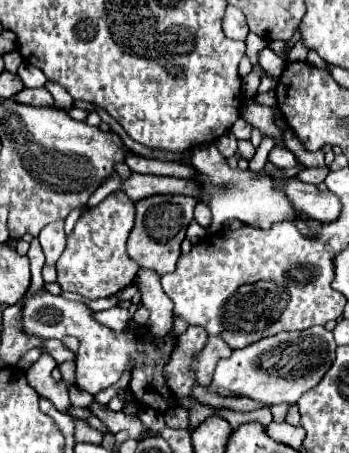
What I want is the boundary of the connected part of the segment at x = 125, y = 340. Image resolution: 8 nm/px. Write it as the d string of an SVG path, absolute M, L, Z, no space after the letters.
M41 291L23 301L23 329L37 337L53 337L61 339L65 335L73 335L79 339L80 347L75 355L77 387L83 391L97 395L99 391L111 387L121 379L129 361L131 363L131 381L129 391L137 399L141 407L151 407L159 413L177 405L175 395L167 387L165 365L171 361L171 353L175 351L175 337L163 335L155 337L147 327L135 331L111 331L109 327L97 323L93 319L93 311L83 301L69 301L59 295L51 295L49 291Z

